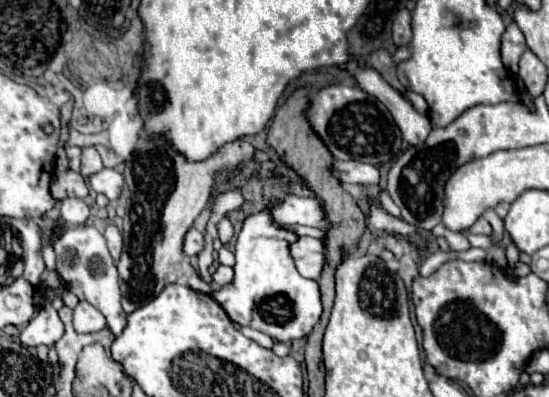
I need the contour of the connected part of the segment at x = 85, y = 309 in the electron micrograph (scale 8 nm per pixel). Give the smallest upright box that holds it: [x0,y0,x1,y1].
[74,300,106,332]

